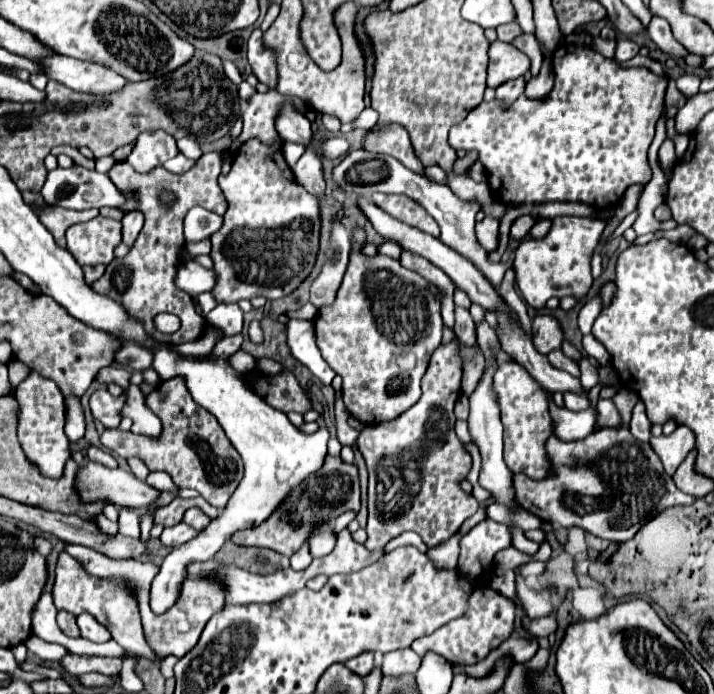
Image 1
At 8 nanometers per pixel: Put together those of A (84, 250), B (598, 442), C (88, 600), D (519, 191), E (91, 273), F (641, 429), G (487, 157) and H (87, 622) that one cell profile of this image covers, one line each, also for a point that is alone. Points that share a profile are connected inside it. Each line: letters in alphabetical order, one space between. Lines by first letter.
A
B
C
D G
E
F
H

